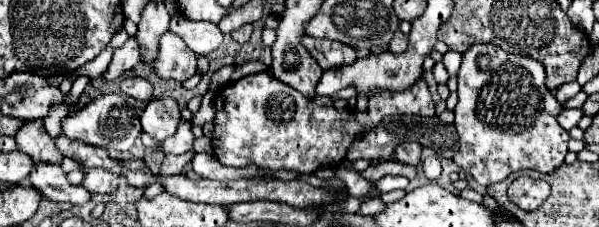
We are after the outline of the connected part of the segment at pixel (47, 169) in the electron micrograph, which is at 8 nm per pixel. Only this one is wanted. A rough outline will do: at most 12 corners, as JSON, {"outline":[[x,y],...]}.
{"outline":[[36,165],[30,183],[48,199],[84,205],[92,197],[60,167]]}

